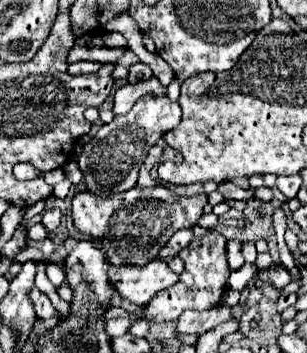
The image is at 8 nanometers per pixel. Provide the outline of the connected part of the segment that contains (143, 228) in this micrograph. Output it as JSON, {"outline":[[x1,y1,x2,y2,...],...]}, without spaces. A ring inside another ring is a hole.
{"outline":[[153,147,149,149,149,155,139,171,139,181,133,189,129,189,127,193,121,195,111,195,111,197,95,197,91,195,87,189,77,193,71,201,73,205,73,225,79,233,85,233,97,241,103,243,103,251,105,257,111,265,115,267,123,267,123,265,147,265,149,261,153,261,159,253,161,247,165,247,165,243,169,241,169,237,173,237,173,233,177,233,179,229,185,227,193,227,197,223,197,219,203,215,203,207,207,205,207,195,193,195,193,197,179,197,175,195,171,189,163,187,159,181,155,181,151,177,151,169,155,163,159,163,163,149,161,147],[123,207,135,207,133,215,127,215,127,219,113,219,115,211,123,209]]}

